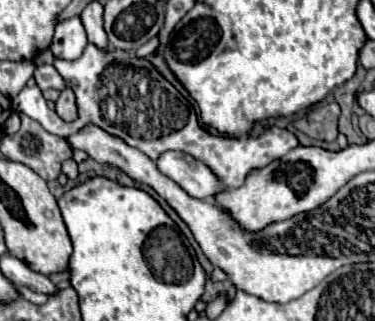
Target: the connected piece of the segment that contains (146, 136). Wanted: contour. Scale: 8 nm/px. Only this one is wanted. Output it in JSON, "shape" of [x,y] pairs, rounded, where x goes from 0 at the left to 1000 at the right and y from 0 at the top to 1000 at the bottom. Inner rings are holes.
{"shape":[[[235,134],[213,184],[149,184],[144,209],[171,240],[171,252],[197,271],[208,371],[171,377],[144,346],[91,346],[96,321],[64,321],[64,296],[43,302],[43,333],[155,427],[187,427],[229,389],[256,389],[283,414],[325,433],[347,458],[373,464],[405,502],[416,502],[437,470],[501,477],[517,495],[549,508],[613,589],[645,583],[672,533],[704,526],[800,452],[784,414],[736,389],[704,402],[704,414],[688,427],[565,421],[533,389],[512,321],[485,302],[480,283],[448,246],[437,246],[437,234],[395,184],[373,184],[331,153],[267,153],[251,134]]]}

